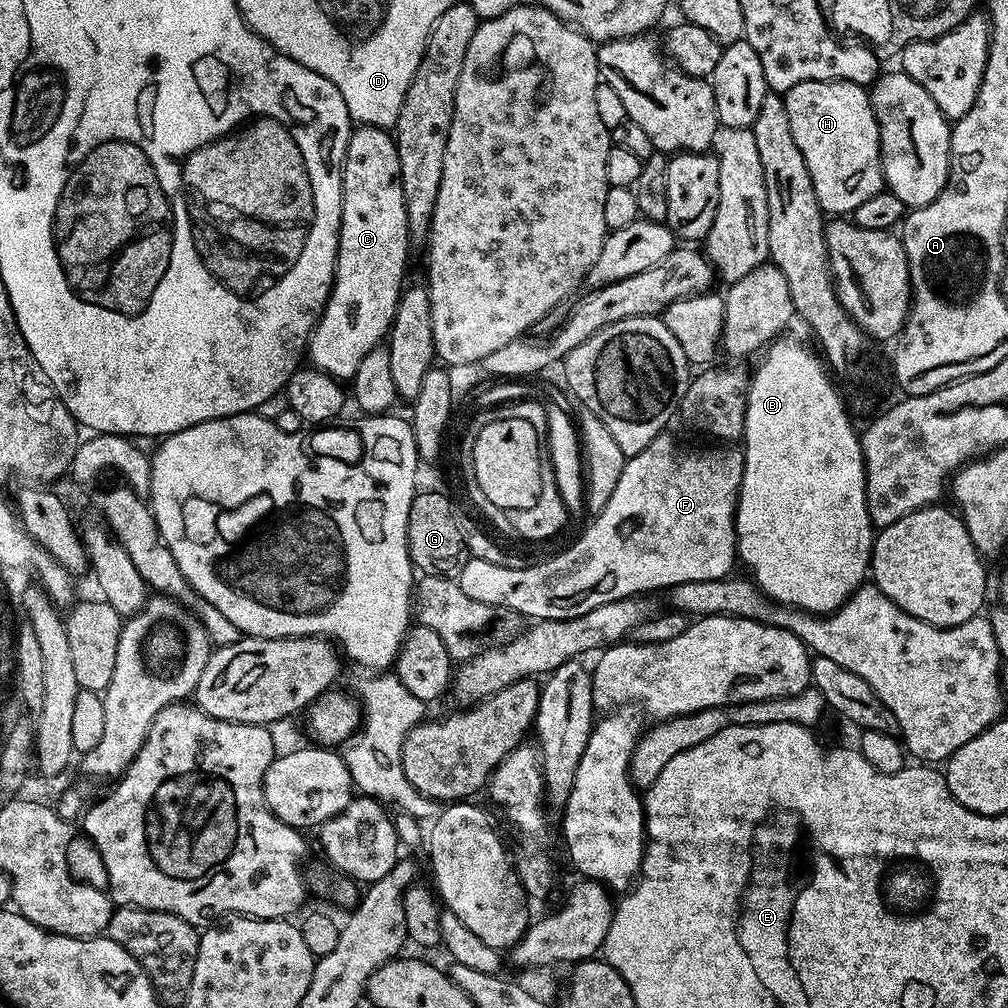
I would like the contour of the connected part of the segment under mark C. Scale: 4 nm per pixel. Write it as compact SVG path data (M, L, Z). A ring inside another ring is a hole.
M360 126L348 138L344 155L344 197L340 207L340 241L336 255L336 273L332 276L332 291L324 313L312 336L308 340L306 356L311 367L334 376L341 382L351 381L358 370L358 362L370 354L370 350L381 347L405 287L404 271L408 268L408 223L406 222L406 198L402 194L402 174L398 162L396 141L391 131Z

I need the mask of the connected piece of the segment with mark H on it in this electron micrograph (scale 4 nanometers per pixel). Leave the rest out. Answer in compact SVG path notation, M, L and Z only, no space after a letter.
M845 80L798 82L798 86L783 93L783 98L794 142L798 142L798 150L802 150L806 170L810 170L810 178L814 182L814 194L818 194L818 202L825 213L851 214L862 202L885 191L884 171L880 161L880 131L872 109L872 97L865 85Z

